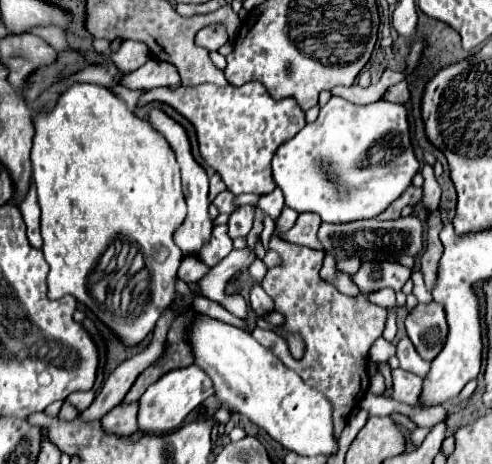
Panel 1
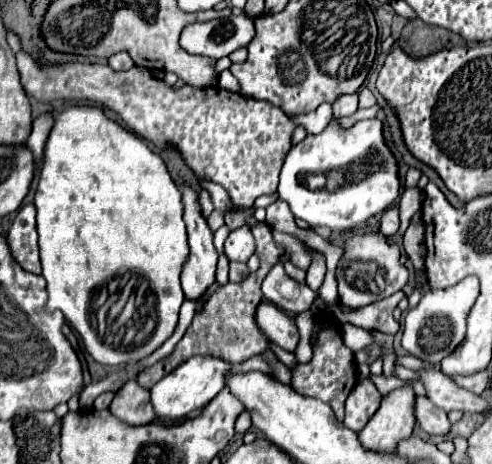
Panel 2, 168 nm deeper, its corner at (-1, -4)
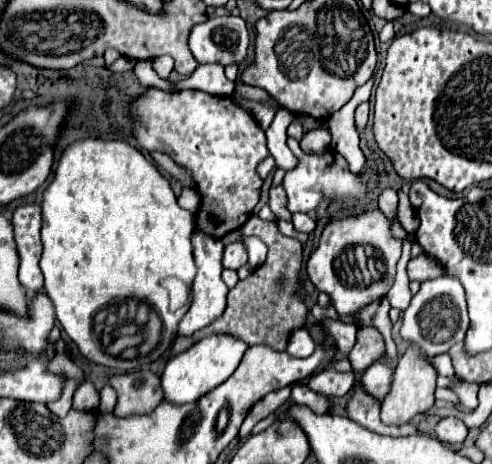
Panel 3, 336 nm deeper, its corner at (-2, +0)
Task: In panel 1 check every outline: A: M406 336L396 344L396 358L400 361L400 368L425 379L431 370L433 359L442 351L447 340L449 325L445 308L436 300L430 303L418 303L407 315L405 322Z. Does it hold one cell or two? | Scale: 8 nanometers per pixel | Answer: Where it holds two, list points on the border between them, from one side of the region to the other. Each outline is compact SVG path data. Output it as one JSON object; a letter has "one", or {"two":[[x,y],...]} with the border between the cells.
{"A":{"two":[[405,336],[416,352],[423,359],[431,362]]}}

